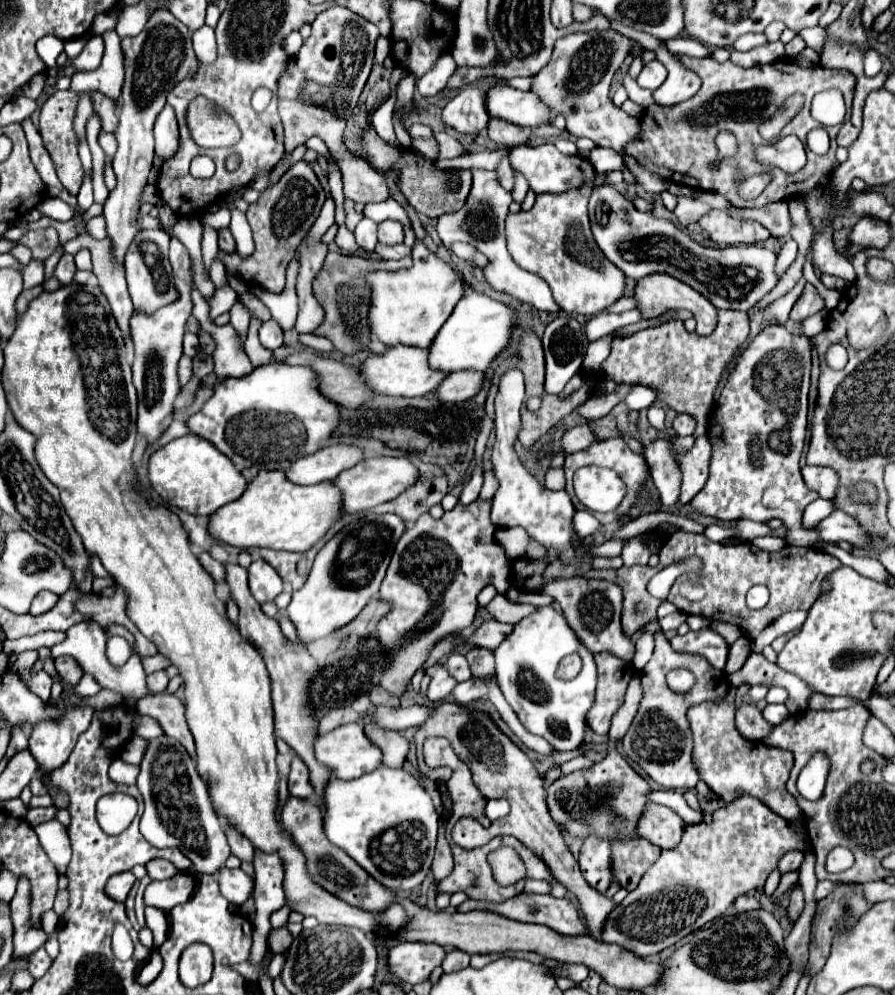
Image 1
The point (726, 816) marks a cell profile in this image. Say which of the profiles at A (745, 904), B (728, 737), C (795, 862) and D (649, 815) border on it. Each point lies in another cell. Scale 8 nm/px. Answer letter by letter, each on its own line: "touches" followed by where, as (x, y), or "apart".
A: touches (739, 896)
B: touches (764, 804)
C: touches (786, 852)
D: touches (678, 843)

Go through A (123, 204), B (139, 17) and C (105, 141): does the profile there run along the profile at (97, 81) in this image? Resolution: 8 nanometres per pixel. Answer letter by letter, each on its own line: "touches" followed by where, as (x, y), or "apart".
A: touches (123, 69)
B: touches (118, 34)
C: apart

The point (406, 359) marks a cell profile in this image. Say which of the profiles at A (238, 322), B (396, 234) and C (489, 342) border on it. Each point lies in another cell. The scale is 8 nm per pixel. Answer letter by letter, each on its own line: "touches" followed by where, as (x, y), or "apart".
A: apart
B: apart
C: touches (433, 366)

